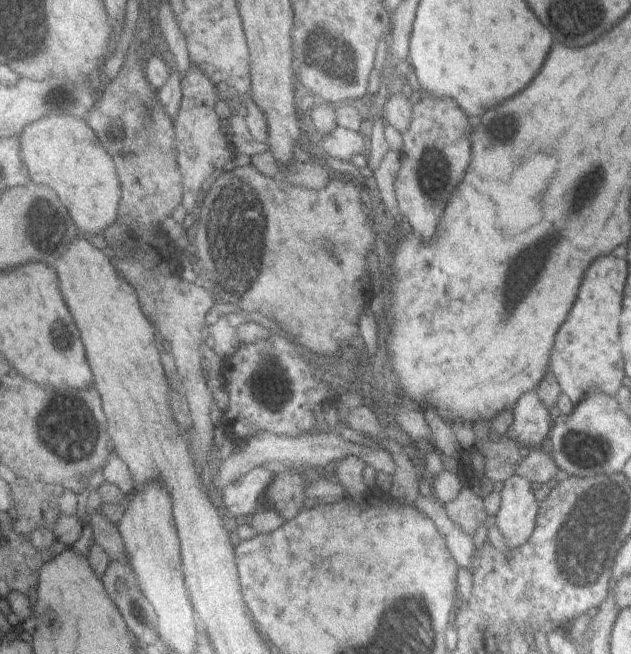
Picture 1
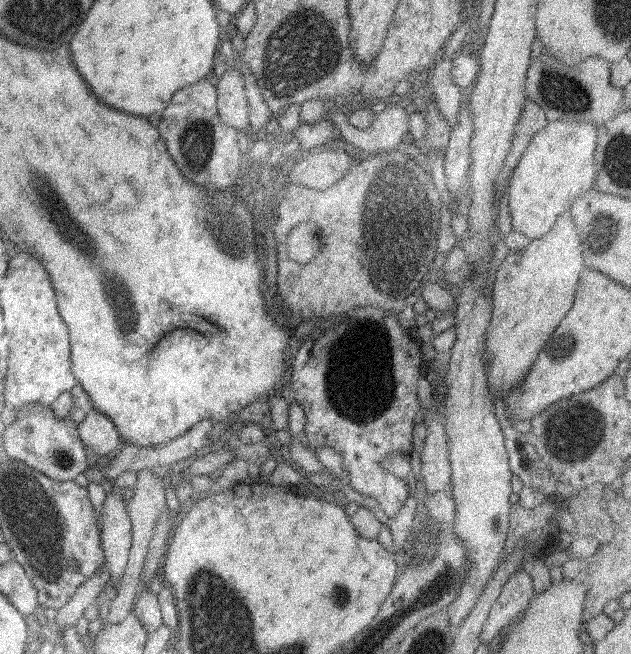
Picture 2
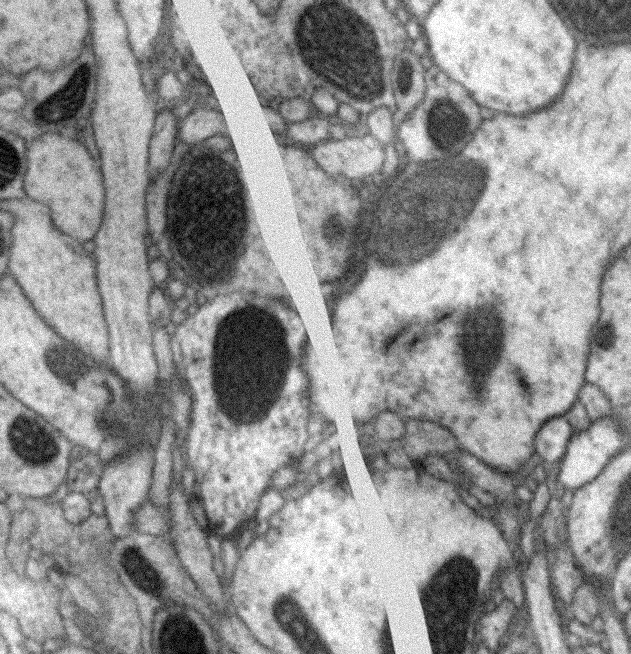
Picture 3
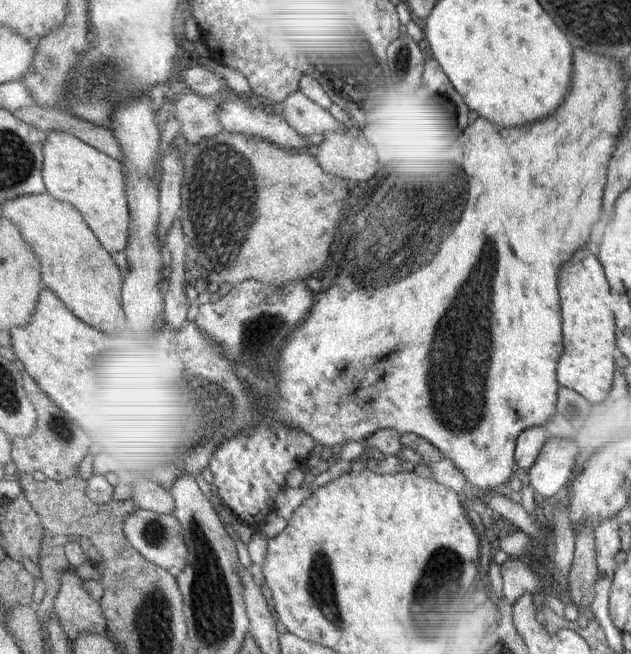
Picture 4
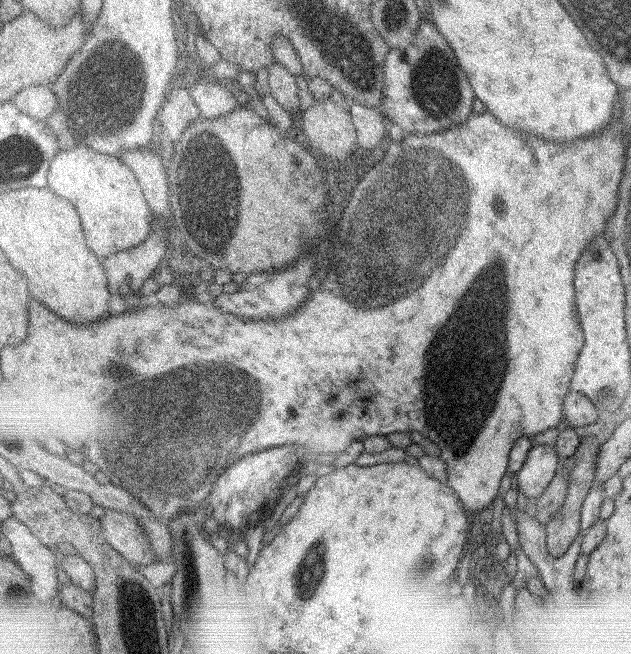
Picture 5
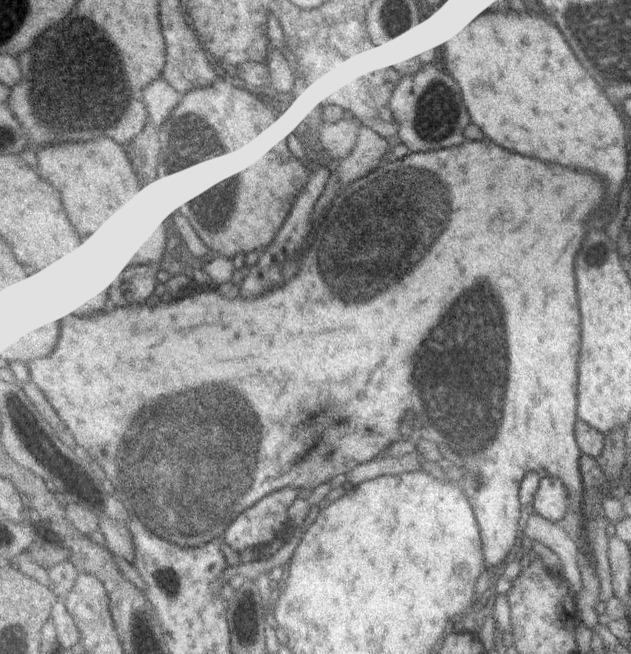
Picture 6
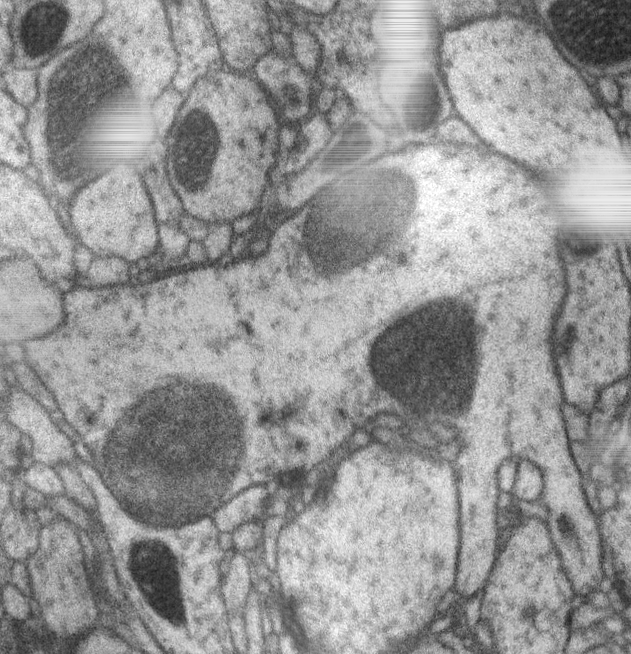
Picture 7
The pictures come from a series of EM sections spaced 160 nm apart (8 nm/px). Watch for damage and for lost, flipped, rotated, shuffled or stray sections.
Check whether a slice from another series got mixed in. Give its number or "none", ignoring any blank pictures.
none

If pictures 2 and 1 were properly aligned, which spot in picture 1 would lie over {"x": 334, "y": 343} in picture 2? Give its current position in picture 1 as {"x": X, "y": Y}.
{"x": 296, "y": 343}

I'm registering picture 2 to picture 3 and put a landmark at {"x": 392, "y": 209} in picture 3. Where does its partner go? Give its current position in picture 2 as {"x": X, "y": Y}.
{"x": 253, "y": 218}

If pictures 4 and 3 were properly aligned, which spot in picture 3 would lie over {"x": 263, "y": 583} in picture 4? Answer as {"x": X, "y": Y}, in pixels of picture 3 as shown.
{"x": 237, "y": 601}

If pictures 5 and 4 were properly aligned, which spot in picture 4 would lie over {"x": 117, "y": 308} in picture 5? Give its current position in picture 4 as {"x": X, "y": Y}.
{"x": 124, "y": 304}

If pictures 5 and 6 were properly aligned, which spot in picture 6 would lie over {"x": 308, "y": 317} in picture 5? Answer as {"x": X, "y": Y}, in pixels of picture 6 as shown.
{"x": 305, "y": 320}

